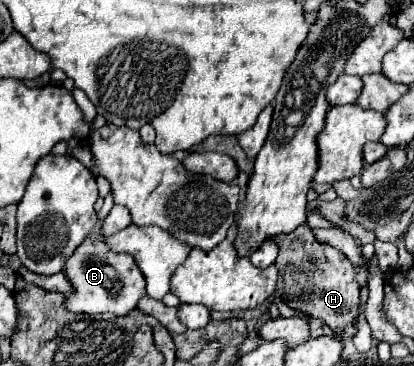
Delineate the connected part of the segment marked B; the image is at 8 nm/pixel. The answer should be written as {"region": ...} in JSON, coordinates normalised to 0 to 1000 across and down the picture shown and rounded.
{"region":[[[271,525],[251,541],[251,563],[237,579],[237,612],[222,634],[222,645],[232,645],[232,656],[222,656],[222,645],[213,645],[213,656],[203,667],[193,667],[193,678],[184,678],[184,689],[164,705],[164,721],[155,727],[164,765],[179,781],[179,803],[159,814],[159,836],[169,852],[208,852],[208,858],[246,858],[246,852],[271,852],[280,863],[300,863],[309,858],[309,847],[329,842],[329,831],[338,825],[338,814],[353,803],[353,765],[338,743],[338,732],[329,727],[324,705],[309,694],[271,694],[261,678],[251,678],[251,667],[242,667],[246,639],[242,639],[242,601],[271,574],[275,563],[275,541]]]}

